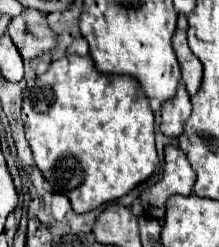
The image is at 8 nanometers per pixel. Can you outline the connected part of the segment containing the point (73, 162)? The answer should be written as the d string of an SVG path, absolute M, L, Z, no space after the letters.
M64 55L62 59L52 61L50 69L36 77L30 97L24 99L22 121L38 169L52 191L68 195L76 213L88 213L106 201L126 195L136 185L144 183L158 165L154 115L144 91L132 77L100 73L90 55Z

